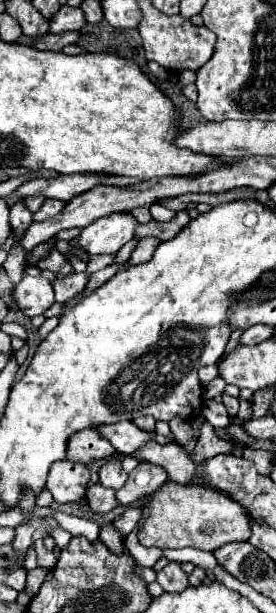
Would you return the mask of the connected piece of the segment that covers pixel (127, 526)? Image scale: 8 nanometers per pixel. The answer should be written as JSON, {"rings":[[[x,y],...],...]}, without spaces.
{"rings":[[[127,507],[127,511],[113,521],[113,525],[125,537],[125,535],[129,535],[135,529],[135,525],[137,525],[139,519],[141,519],[141,507]]]}

